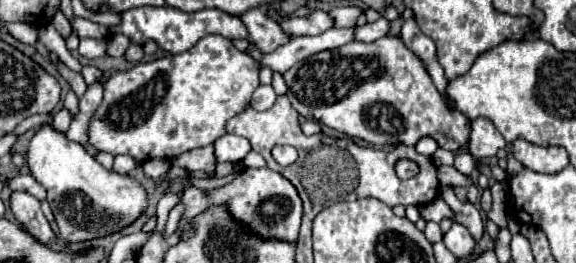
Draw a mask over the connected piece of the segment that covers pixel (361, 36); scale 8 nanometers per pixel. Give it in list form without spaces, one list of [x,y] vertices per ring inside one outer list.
[[[378,18],[372,24],[356,28],[356,40],[360,40],[360,42],[374,42],[374,40],[386,36],[388,30],[390,30],[390,22],[386,18]]]

